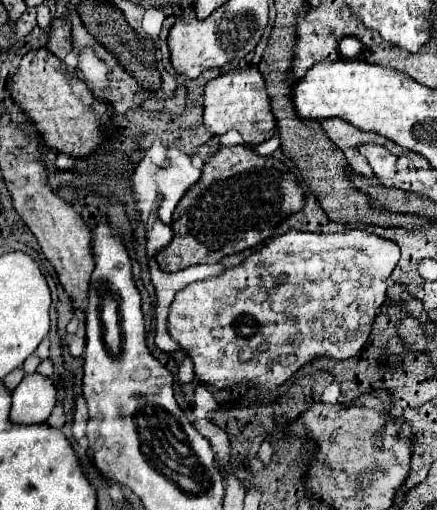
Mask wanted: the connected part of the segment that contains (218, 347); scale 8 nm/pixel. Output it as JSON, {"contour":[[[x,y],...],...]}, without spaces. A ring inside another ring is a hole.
{"contour":[[[287,231],[279,237],[275,237],[273,241],[269,241],[267,245],[263,245],[261,249],[257,249],[255,253],[251,253],[243,263],[223,271],[219,277],[211,277],[211,279],[203,279],[197,283],[187,285],[185,289],[181,289],[171,307],[169,307],[169,333],[171,337],[179,343],[179,347],[193,359],[195,363],[195,375],[201,383],[213,385],[217,389],[229,389],[231,385],[251,385],[257,389],[265,389],[271,391],[279,385],[283,385],[287,379],[291,379],[305,363],[311,363],[313,357],[329,357],[335,361],[343,361],[343,359],[351,359],[355,355],[361,353],[361,349],[365,347],[369,333],[371,333],[371,325],[377,317],[379,307],[385,303],[387,299],[387,289],[389,289],[389,275],[395,269],[399,261],[399,247],[389,241],[389,239],[381,239],[377,235],[371,235],[367,231],[345,231],[345,233],[307,233],[307,231]]]}

